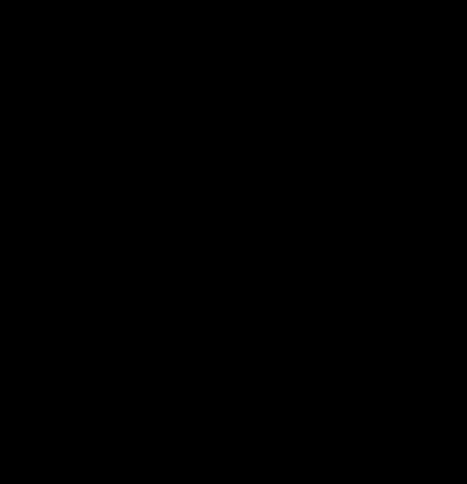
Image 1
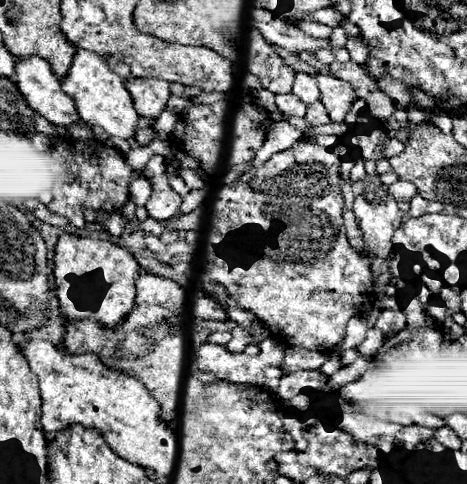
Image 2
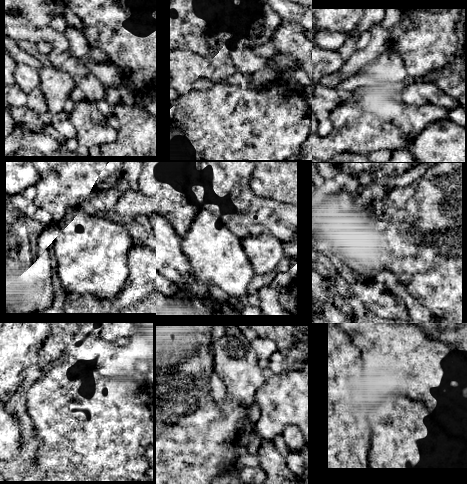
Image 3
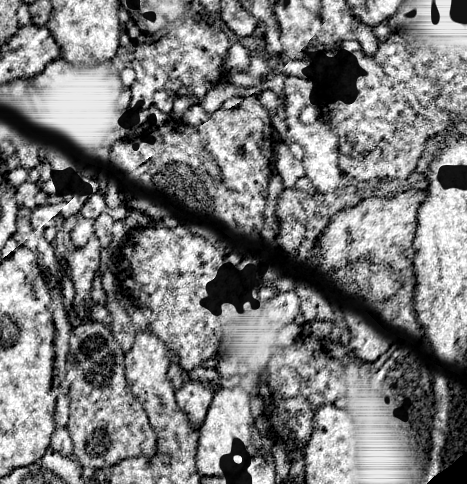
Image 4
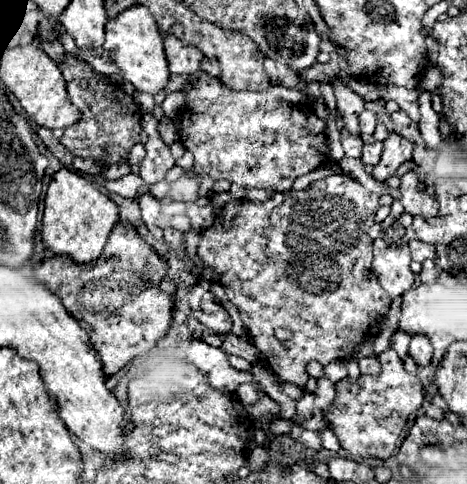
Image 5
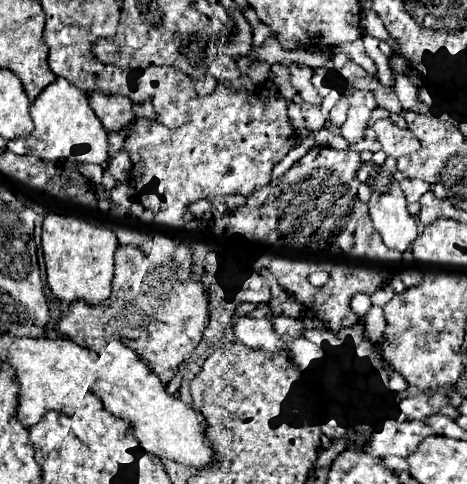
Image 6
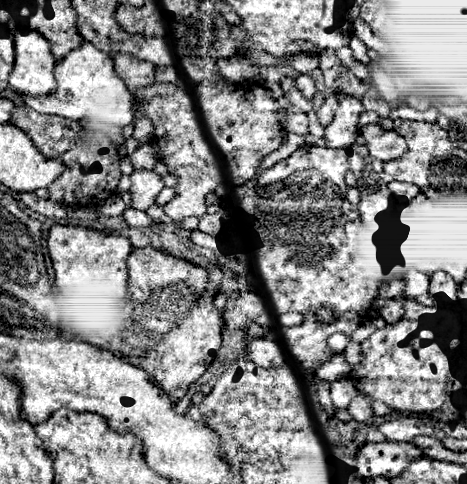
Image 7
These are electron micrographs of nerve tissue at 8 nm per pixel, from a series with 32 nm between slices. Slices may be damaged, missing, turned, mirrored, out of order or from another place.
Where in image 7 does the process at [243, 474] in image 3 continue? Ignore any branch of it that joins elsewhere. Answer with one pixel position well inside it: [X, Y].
[394, 311]

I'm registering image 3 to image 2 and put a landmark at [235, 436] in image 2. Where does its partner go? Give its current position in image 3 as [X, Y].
[104, 428]

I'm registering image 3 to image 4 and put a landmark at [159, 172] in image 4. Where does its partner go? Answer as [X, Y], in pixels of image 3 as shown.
[194, 392]

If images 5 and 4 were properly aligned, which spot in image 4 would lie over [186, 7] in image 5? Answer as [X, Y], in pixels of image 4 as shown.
[163, 446]

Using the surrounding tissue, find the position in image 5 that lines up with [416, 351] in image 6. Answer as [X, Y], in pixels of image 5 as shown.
[355, 426]

